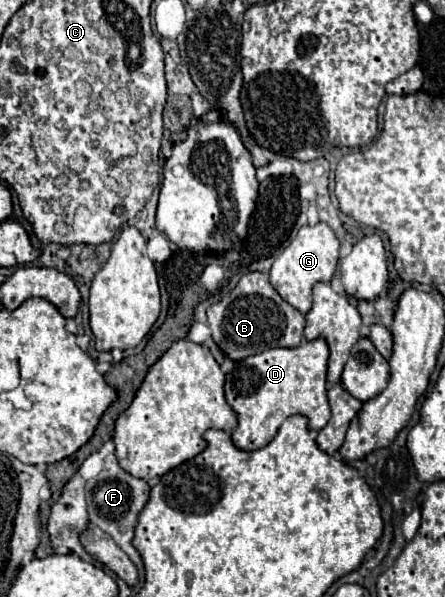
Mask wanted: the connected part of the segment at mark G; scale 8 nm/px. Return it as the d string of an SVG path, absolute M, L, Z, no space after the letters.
M317 223L313 227L305 225L299 229L297 236L283 249L283 253L275 259L269 277L275 291L297 311L303 315L311 309L311 289L315 283L329 283L339 261L339 241L335 233L325 223Z

